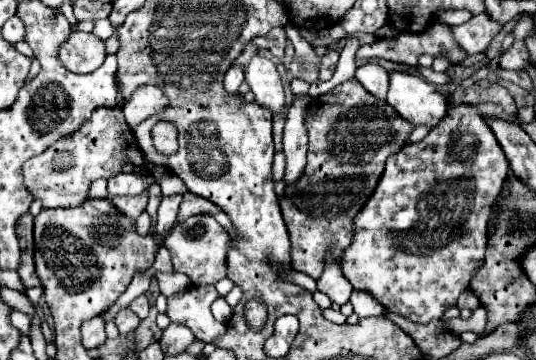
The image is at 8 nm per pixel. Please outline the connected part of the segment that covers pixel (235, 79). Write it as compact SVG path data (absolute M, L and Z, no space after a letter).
M231 65L229 71L225 73L225 89L227 93L235 93L243 81L243 67L241 65Z

